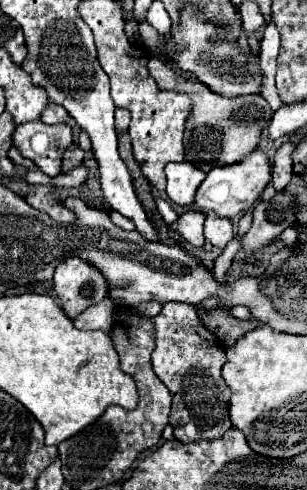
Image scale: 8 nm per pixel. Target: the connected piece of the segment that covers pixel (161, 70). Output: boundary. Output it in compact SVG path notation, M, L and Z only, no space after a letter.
M154 56L148 62L148 70L160 90L172 90L172 92L176 90L192 100L192 110L184 130L184 148L188 162L208 172L216 166L238 164L240 160L244 160L244 156L256 150L260 134L270 120L270 104L260 94L238 96L238 98L220 96L198 80L184 80L182 76L174 76L170 66L162 64Z

